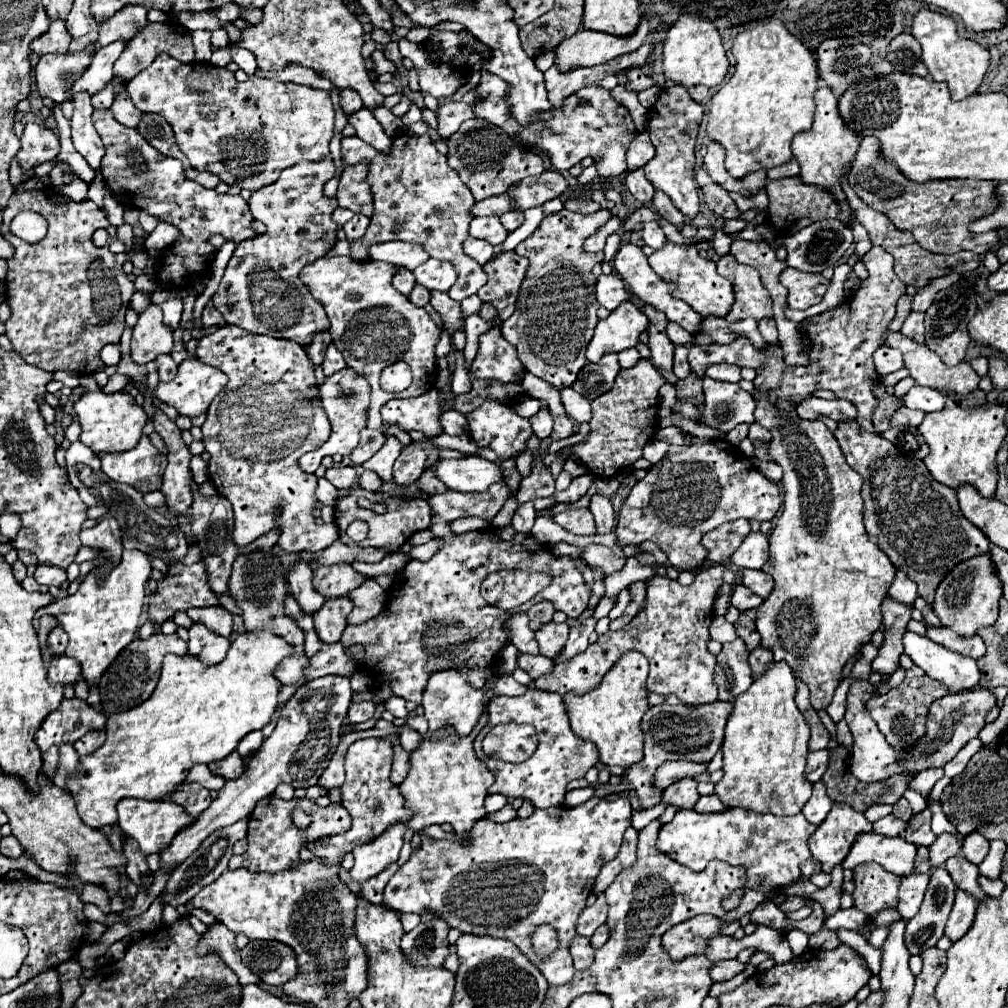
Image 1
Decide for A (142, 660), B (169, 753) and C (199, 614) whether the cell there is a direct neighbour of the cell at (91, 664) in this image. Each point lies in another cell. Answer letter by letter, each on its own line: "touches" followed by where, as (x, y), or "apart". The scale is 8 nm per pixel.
A: touches (113, 660)
B: apart
C: apart

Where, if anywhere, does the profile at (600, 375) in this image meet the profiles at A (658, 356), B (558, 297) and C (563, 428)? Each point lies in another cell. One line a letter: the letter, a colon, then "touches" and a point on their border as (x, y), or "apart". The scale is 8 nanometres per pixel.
A: apart
B: touches (577, 374)
C: apart

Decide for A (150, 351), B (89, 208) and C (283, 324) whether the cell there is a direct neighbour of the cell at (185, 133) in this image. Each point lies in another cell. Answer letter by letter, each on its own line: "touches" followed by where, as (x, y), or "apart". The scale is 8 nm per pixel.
A: apart
B: apart
C: touches (316, 160)

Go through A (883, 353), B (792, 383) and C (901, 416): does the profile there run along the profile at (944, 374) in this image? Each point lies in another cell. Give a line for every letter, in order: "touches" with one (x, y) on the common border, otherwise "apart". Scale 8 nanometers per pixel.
A: touches (898, 350)
B: touches (882, 336)
C: apart

